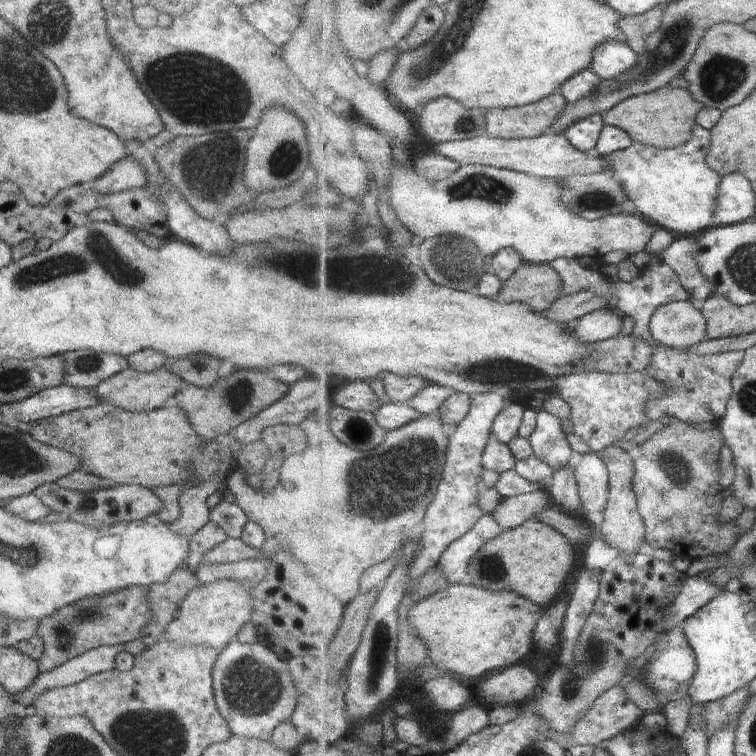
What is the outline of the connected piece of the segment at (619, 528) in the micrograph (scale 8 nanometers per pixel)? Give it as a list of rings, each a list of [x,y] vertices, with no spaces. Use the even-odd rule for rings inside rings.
[[[618,444],[606,447],[599,455],[607,461],[611,472],[611,503],[604,513],[603,530],[604,541],[624,555],[629,561],[639,553],[638,548],[642,541],[647,540],[647,524],[643,513],[639,509],[639,498],[635,491],[635,478],[637,477],[636,455],[633,451],[624,450]]]

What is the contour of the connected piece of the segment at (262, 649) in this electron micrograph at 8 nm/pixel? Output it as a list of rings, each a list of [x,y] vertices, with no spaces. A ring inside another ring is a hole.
[[[236,638],[219,651],[211,677],[218,712],[232,735],[268,741],[274,728],[288,722],[296,708],[297,690],[289,671],[289,661],[280,658],[268,642],[248,644]]]

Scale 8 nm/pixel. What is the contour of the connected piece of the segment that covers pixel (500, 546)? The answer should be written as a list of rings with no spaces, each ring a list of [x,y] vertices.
[[[534,518],[488,541],[471,560],[467,581],[493,591],[517,590],[547,608],[567,592],[581,568],[574,549],[575,544],[560,529]]]

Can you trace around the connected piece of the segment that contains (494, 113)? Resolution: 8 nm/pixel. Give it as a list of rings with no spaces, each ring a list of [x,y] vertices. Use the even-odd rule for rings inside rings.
[[[554,93],[525,107],[492,109],[486,112],[487,135],[503,139],[527,139],[549,134],[569,103],[563,93]]]

